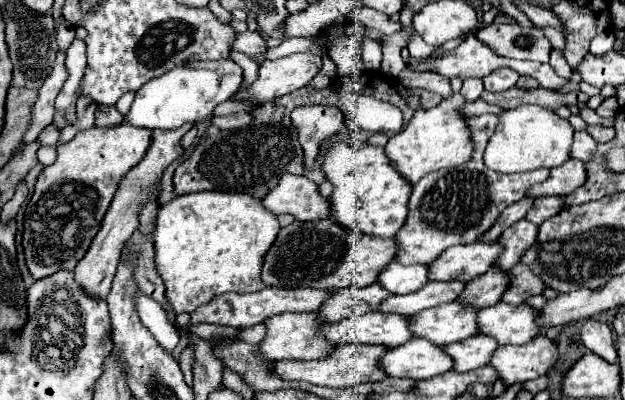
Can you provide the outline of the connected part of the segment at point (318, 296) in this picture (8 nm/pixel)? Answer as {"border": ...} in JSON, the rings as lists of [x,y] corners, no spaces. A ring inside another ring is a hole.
{"border":[[[263,288],[259,292],[251,292],[251,294],[237,294],[237,292],[229,292],[229,294],[219,294],[213,300],[209,300],[207,304],[203,304],[203,308],[197,308],[191,314],[191,324],[197,322],[211,322],[211,324],[219,324],[219,326],[231,326],[231,328],[241,328],[241,326],[253,326],[263,322],[269,316],[275,314],[283,314],[283,312],[317,312],[317,308],[321,306],[321,302],[325,302],[325,294],[329,296],[329,292],[317,292],[311,288]]]}

